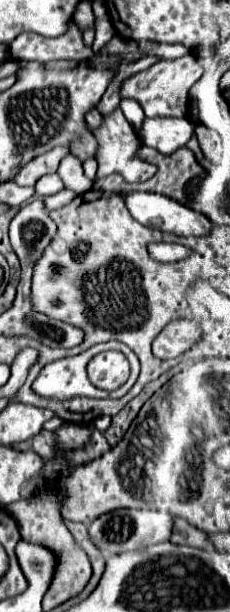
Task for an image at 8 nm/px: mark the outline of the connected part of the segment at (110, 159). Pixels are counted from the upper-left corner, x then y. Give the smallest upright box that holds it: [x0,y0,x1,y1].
[90,108,158,182]

